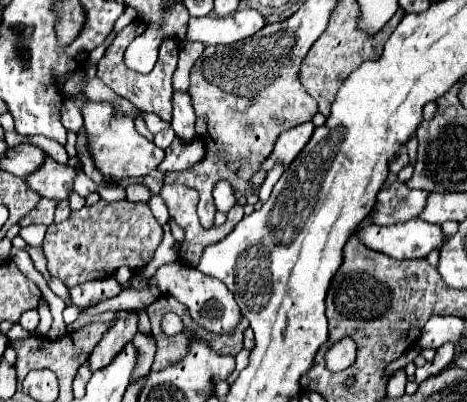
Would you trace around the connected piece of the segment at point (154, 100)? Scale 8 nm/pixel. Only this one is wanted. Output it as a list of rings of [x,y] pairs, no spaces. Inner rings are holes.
[[[136,18],[132,24],[128,24],[122,32],[116,34],[114,42],[110,44],[110,48],[106,50],[104,58],[98,62],[98,78],[108,86],[112,88],[118,96],[122,98],[128,98],[138,110],[142,112],[154,112],[158,114],[164,122],[170,122],[172,120],[172,76],[174,76],[174,70],[176,70],[176,62],[178,62],[178,42],[176,40],[168,40],[160,46],[160,56],[158,56],[158,64],[154,66],[154,70],[150,74],[140,74],[140,72],[134,72],[130,70],[126,64],[124,64],[124,50],[128,48],[128,44],[140,36],[142,32],[146,30],[146,22]]]

